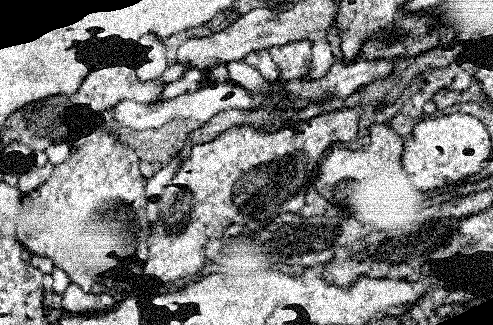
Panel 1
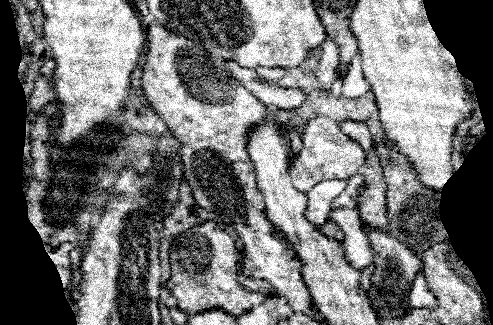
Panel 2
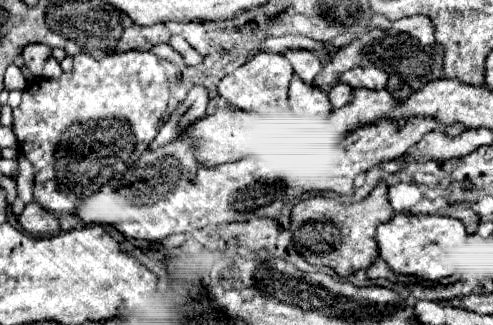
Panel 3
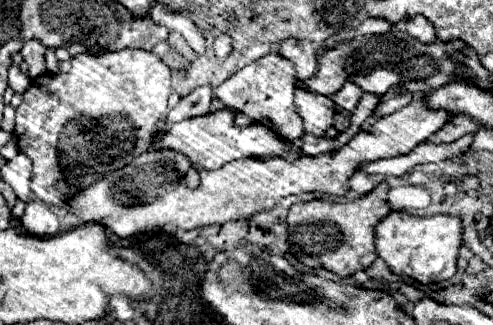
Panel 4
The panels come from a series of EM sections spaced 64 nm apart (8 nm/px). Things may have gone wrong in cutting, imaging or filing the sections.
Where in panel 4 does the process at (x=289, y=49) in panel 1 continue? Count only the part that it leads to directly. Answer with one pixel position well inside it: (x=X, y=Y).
(x=382, y=79)

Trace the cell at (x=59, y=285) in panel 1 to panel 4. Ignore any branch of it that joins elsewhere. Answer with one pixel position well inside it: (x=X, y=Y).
(x=17, y=173)

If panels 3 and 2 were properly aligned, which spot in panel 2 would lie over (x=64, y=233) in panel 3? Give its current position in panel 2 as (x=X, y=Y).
(x=130, y=5)

